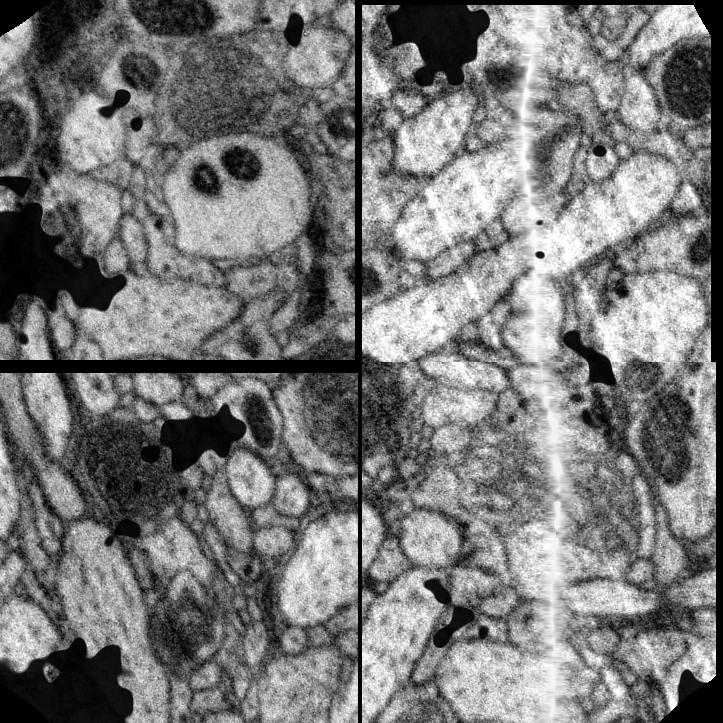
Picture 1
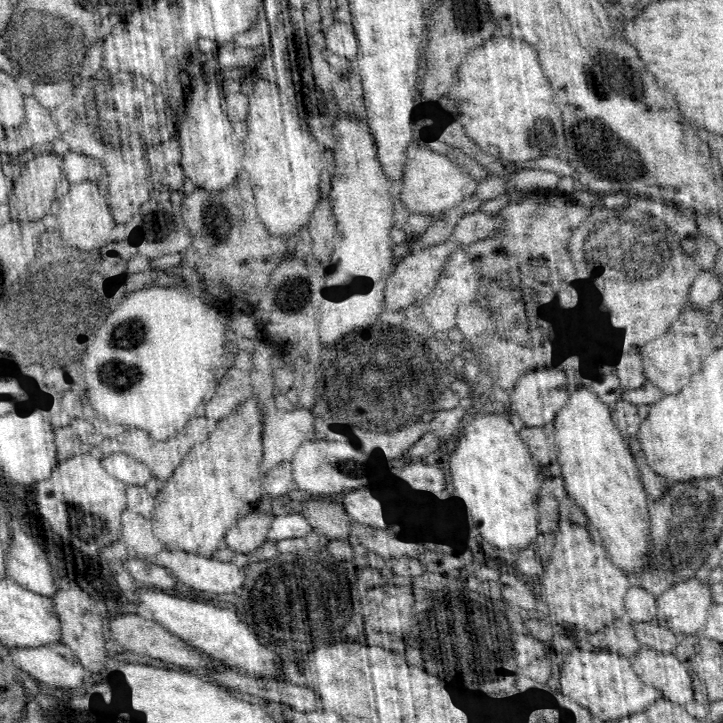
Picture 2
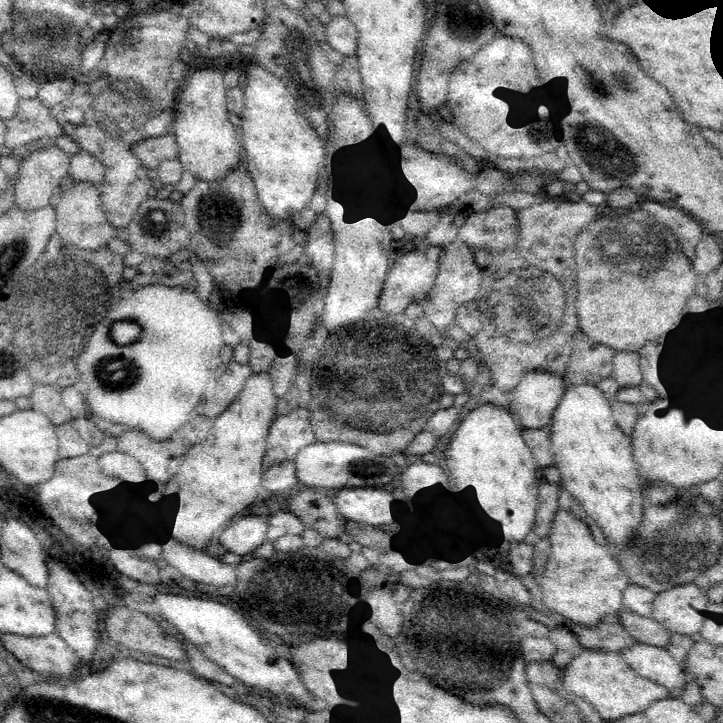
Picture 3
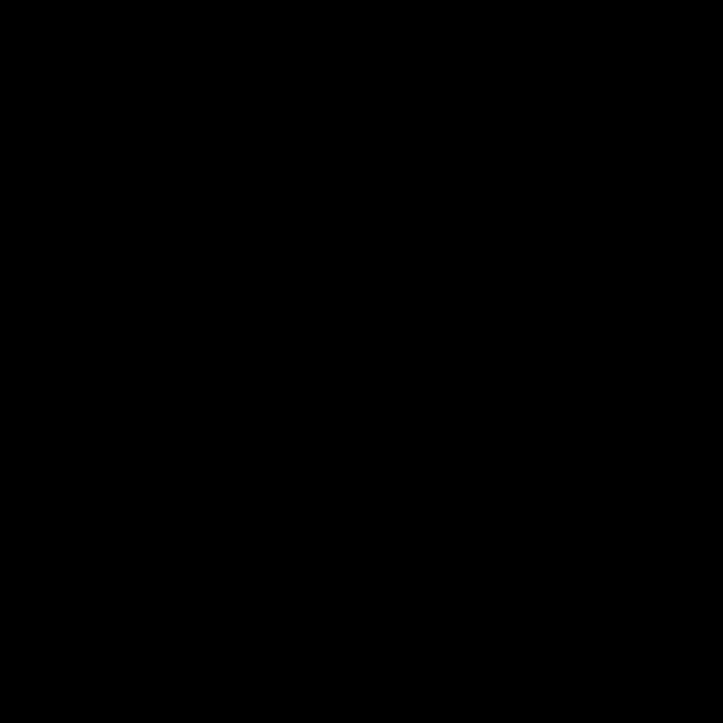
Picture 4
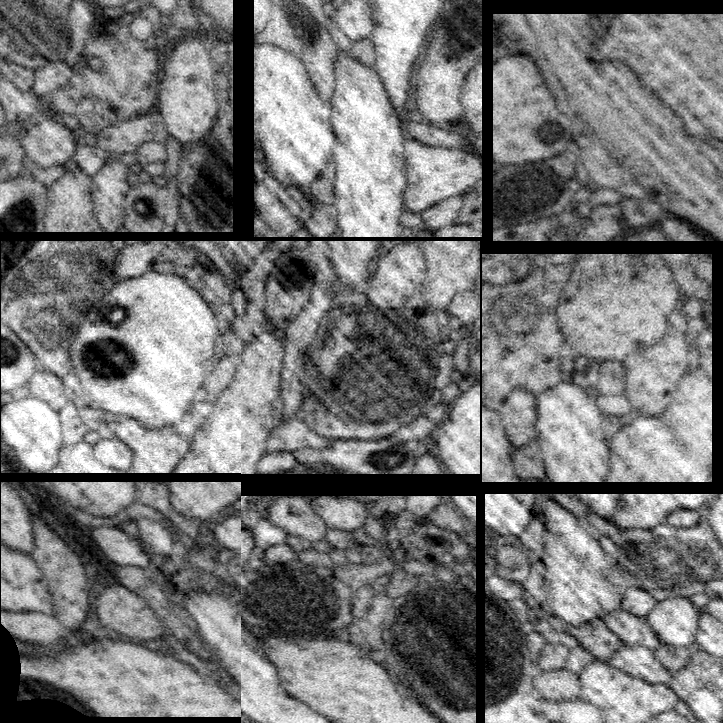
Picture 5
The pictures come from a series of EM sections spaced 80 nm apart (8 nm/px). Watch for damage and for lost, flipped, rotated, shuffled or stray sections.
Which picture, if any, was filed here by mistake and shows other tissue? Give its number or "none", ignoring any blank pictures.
none

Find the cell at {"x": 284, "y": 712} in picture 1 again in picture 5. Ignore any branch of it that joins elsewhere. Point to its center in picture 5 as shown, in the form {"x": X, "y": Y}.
{"x": 581, "y": 586}

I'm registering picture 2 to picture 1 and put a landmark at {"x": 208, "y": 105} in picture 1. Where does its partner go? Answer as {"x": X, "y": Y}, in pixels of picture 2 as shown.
{"x": 63, "y": 332}

